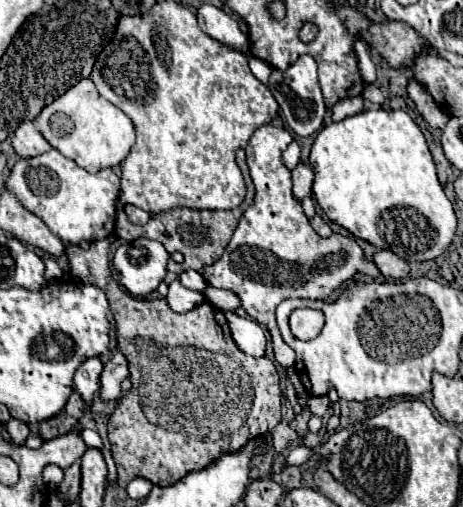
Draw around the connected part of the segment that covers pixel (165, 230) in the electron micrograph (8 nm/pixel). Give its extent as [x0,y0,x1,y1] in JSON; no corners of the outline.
[116,149,254,275]

